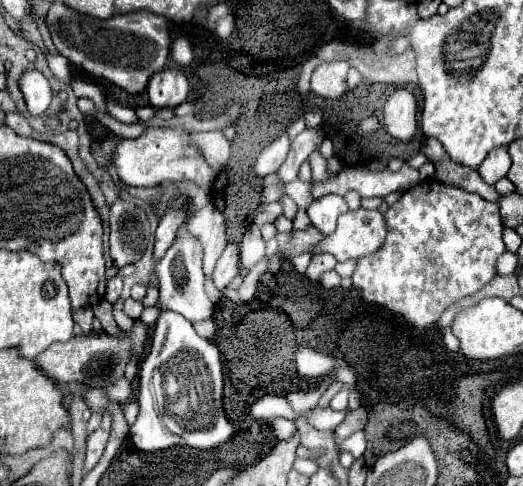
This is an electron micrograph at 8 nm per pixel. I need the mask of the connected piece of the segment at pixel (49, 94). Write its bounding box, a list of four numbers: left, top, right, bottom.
[19,69,53,117]

